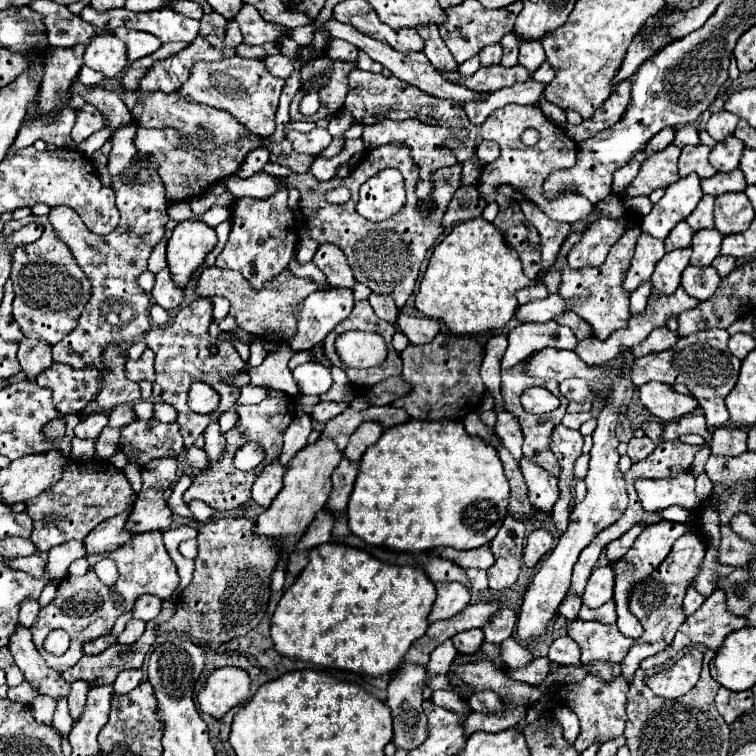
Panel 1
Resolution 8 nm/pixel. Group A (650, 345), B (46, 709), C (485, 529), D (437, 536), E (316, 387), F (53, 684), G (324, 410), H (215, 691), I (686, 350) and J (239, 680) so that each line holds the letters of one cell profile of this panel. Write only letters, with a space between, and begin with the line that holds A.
A
B
C D
E
F
G
H J
I

